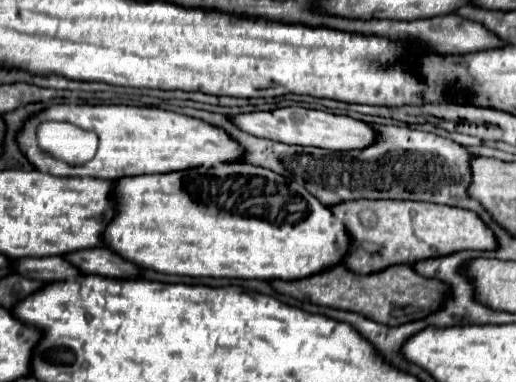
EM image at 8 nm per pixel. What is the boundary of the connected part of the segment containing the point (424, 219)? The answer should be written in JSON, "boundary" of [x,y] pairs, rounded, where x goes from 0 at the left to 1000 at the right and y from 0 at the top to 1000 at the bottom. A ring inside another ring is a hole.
{"boundary":[[[692,524],[692,529],[661,529],[661,539],[641,545],[645,560],[669,581],[684,639],[692,639],[676,670],[669,675],[669,696],[684,712],[696,717],[727,717],[738,712],[754,696],[766,691],[789,691],[800,696],[816,681],[828,675],[851,675],[851,670],[870,670],[893,654],[963,654],[967,634],[955,602],[917,555],[897,550],[897,545],[878,545],[878,539],[847,539],[831,529],[754,529],[754,524]],[[703,550],[723,550],[731,581],[727,586],[703,586],[696,560]]]}

